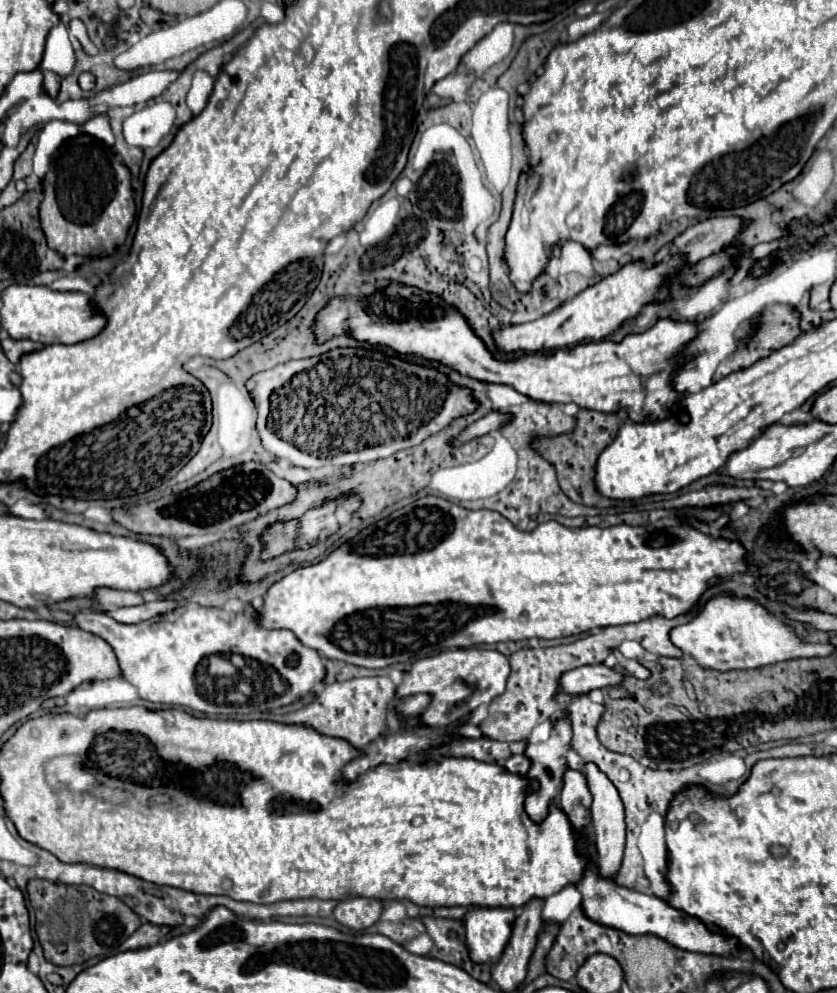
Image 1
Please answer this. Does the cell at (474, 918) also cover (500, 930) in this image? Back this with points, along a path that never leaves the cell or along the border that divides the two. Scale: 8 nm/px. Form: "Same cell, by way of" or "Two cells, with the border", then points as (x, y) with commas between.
Same cell, by way of (491, 918)

